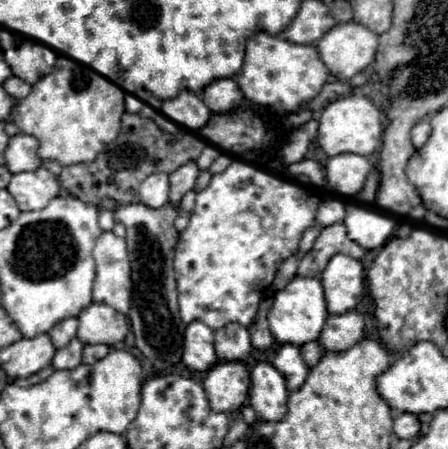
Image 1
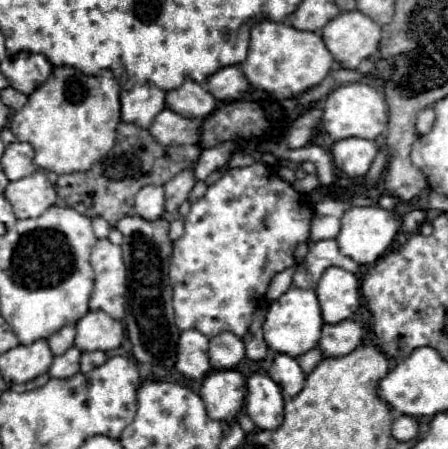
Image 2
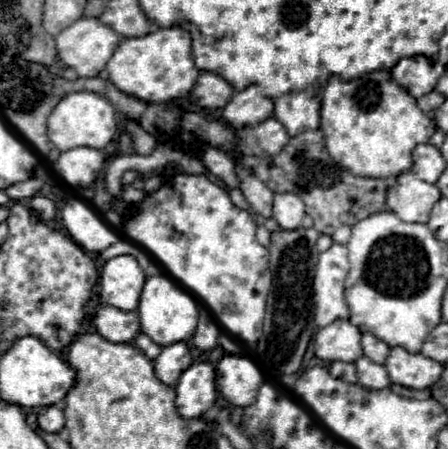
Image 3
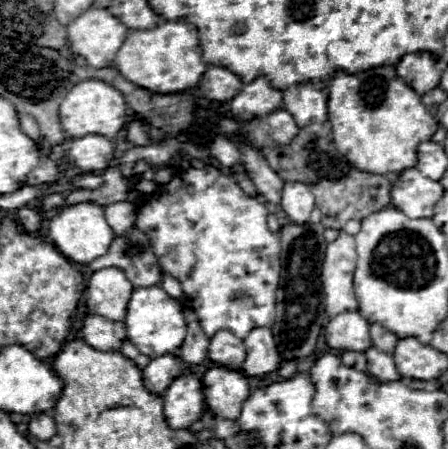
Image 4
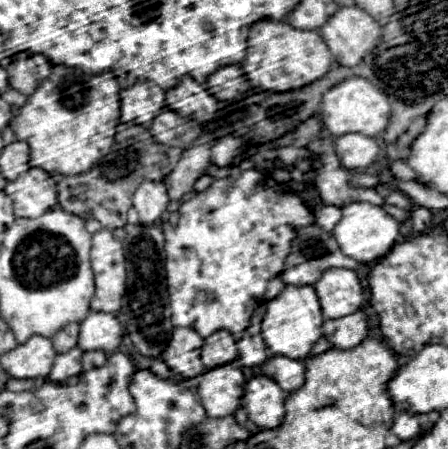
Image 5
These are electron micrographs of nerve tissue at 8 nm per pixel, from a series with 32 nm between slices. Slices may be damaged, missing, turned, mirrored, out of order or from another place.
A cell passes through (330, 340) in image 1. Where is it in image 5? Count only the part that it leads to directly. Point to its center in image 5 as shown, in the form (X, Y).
(348, 333)

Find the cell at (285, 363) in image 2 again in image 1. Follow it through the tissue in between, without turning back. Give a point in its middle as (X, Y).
(289, 361)

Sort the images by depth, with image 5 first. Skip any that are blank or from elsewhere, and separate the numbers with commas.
5, 4, 3, 2, 1

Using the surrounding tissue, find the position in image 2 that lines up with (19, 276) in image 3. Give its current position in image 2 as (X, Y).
(439, 286)

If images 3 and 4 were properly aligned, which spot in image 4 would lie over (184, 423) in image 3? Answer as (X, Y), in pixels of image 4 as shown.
(173, 434)

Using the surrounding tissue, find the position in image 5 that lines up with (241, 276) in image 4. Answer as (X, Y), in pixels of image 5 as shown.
(206, 276)

